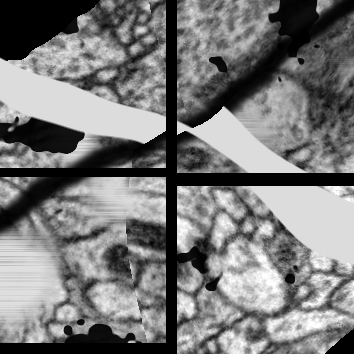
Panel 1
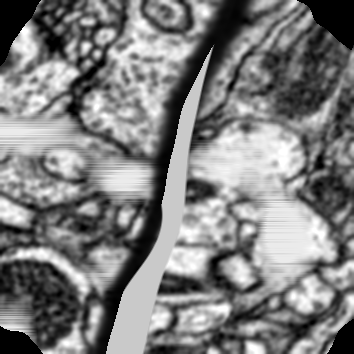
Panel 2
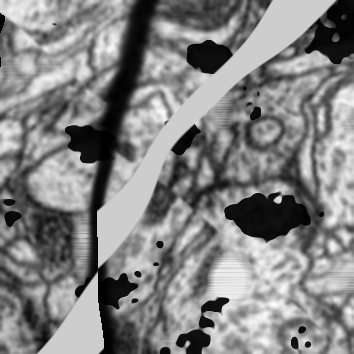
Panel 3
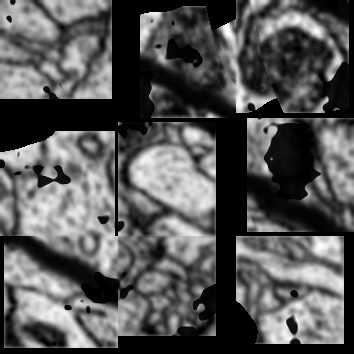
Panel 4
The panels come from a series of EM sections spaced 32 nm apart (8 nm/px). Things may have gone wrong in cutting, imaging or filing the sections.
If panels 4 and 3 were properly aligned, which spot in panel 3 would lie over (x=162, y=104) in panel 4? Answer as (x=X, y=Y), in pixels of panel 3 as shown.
(x=55, y=261)

